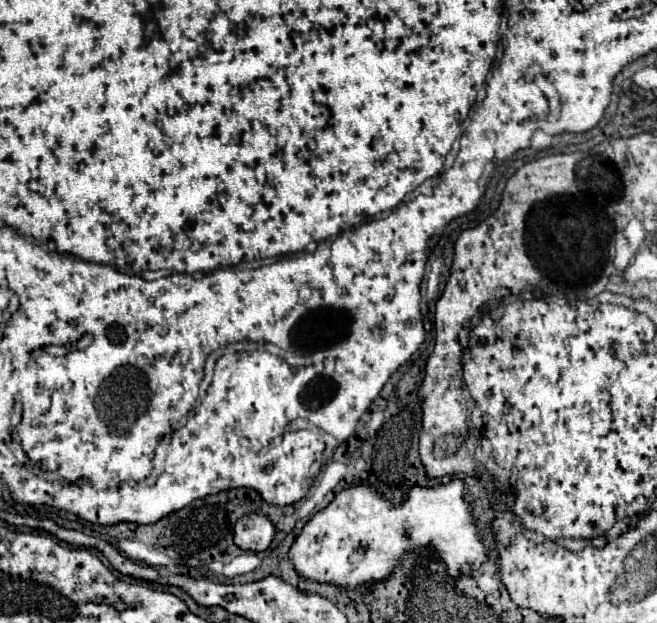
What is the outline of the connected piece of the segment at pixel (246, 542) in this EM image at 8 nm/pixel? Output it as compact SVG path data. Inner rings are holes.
M243 515L233 527L234 543L243 550L262 552L275 536L275 525L263 515Z

